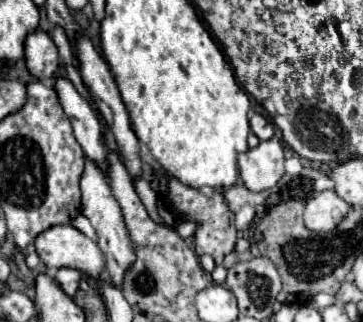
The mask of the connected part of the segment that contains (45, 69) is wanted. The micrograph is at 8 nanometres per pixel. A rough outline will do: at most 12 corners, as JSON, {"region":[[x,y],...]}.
{"region":[[35,31],[25,41],[25,65],[37,79],[57,73],[53,39]]}

